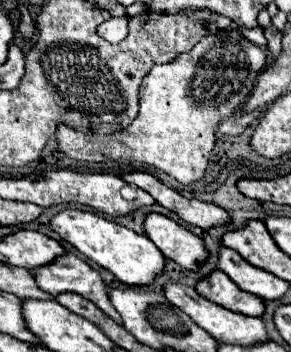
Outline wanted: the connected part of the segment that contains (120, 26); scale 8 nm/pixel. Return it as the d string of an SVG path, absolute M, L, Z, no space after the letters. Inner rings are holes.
M127 16L125 18L111 18L111 20L105 20L97 34L101 38L105 38L107 42L121 42L125 36L127 36Z

